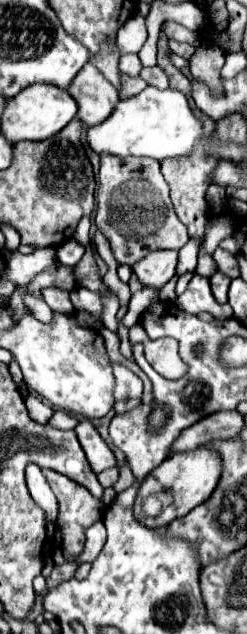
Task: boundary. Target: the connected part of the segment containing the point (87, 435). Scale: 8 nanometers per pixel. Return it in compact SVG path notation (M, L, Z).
M81 420L75 426L75 434L85 450L85 456L89 460L93 472L101 472L101 470L113 468L117 464L113 452L109 450L109 446L103 442L103 438L99 436L99 432L95 430L95 426L89 420Z

